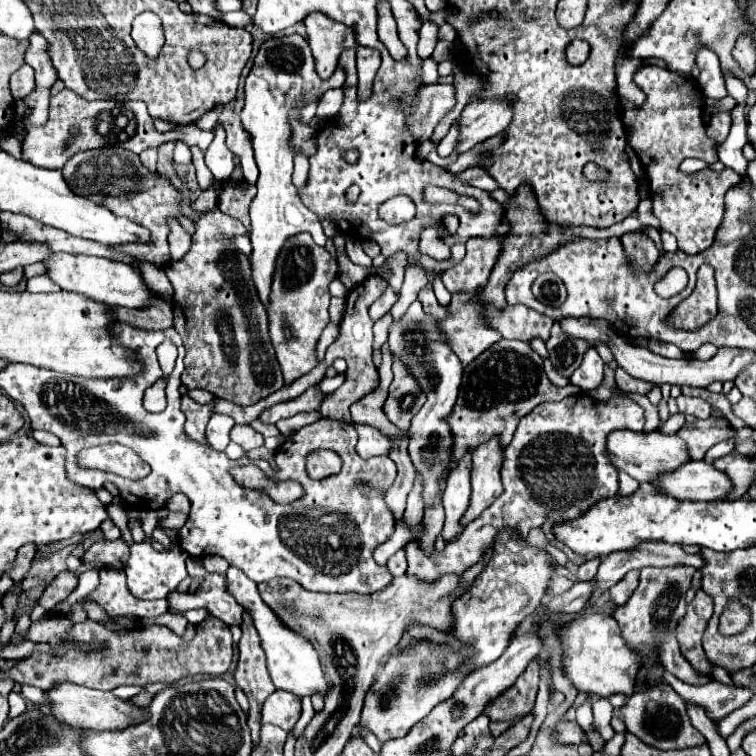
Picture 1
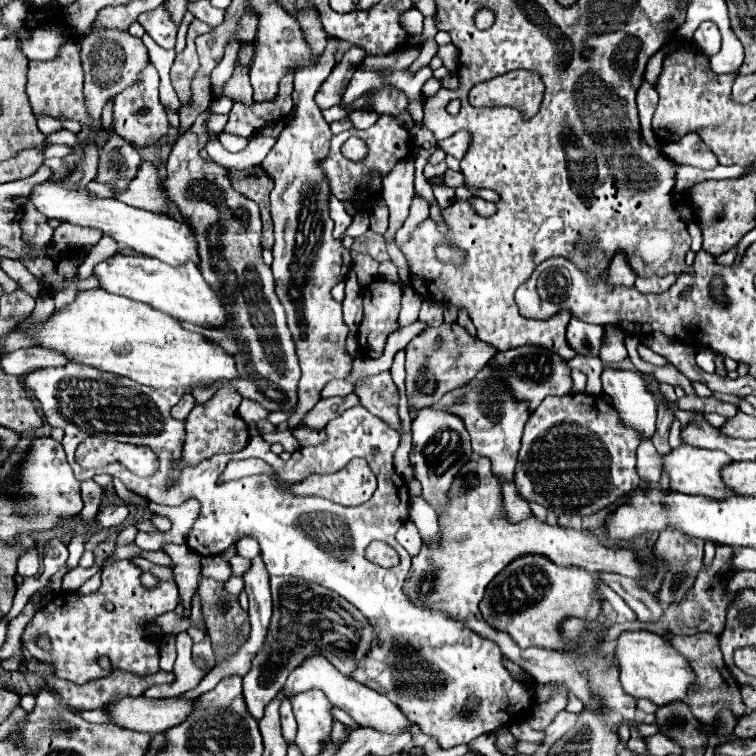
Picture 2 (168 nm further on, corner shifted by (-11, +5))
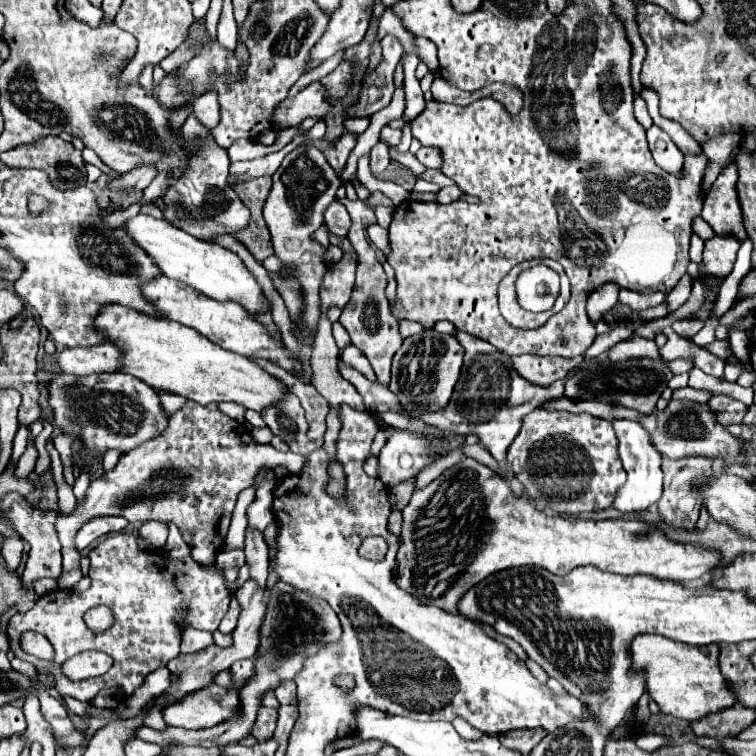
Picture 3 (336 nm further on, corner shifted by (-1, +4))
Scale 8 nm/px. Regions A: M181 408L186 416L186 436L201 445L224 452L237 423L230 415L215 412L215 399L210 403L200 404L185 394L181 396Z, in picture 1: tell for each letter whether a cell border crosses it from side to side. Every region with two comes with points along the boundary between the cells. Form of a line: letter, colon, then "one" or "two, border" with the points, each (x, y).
A: two, border (215, 412), (207, 422), (204, 434), (204, 438), (209, 445)

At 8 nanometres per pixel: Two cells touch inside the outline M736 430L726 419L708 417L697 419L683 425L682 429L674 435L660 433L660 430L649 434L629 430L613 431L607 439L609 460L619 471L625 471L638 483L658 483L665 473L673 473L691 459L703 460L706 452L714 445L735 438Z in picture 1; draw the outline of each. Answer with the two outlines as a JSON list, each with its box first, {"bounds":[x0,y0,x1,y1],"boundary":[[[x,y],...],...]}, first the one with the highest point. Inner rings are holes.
[{"bounds":[677,417,736,460],"boundary":[[[708,417],[704,420],[695,418],[695,422],[683,425],[677,434],[688,446],[691,458],[703,460],[706,452],[714,445],[735,438],[736,430],[726,419]]]},{"bounds":[607,430,691,483],"boundary":[[[629,430],[613,431],[607,439],[609,460],[612,461],[619,471],[625,471],[628,476],[633,477],[638,483],[658,483],[665,473],[673,473],[682,465],[688,463],[691,453],[684,440],[678,434],[666,435],[660,430],[649,434]]]}]

